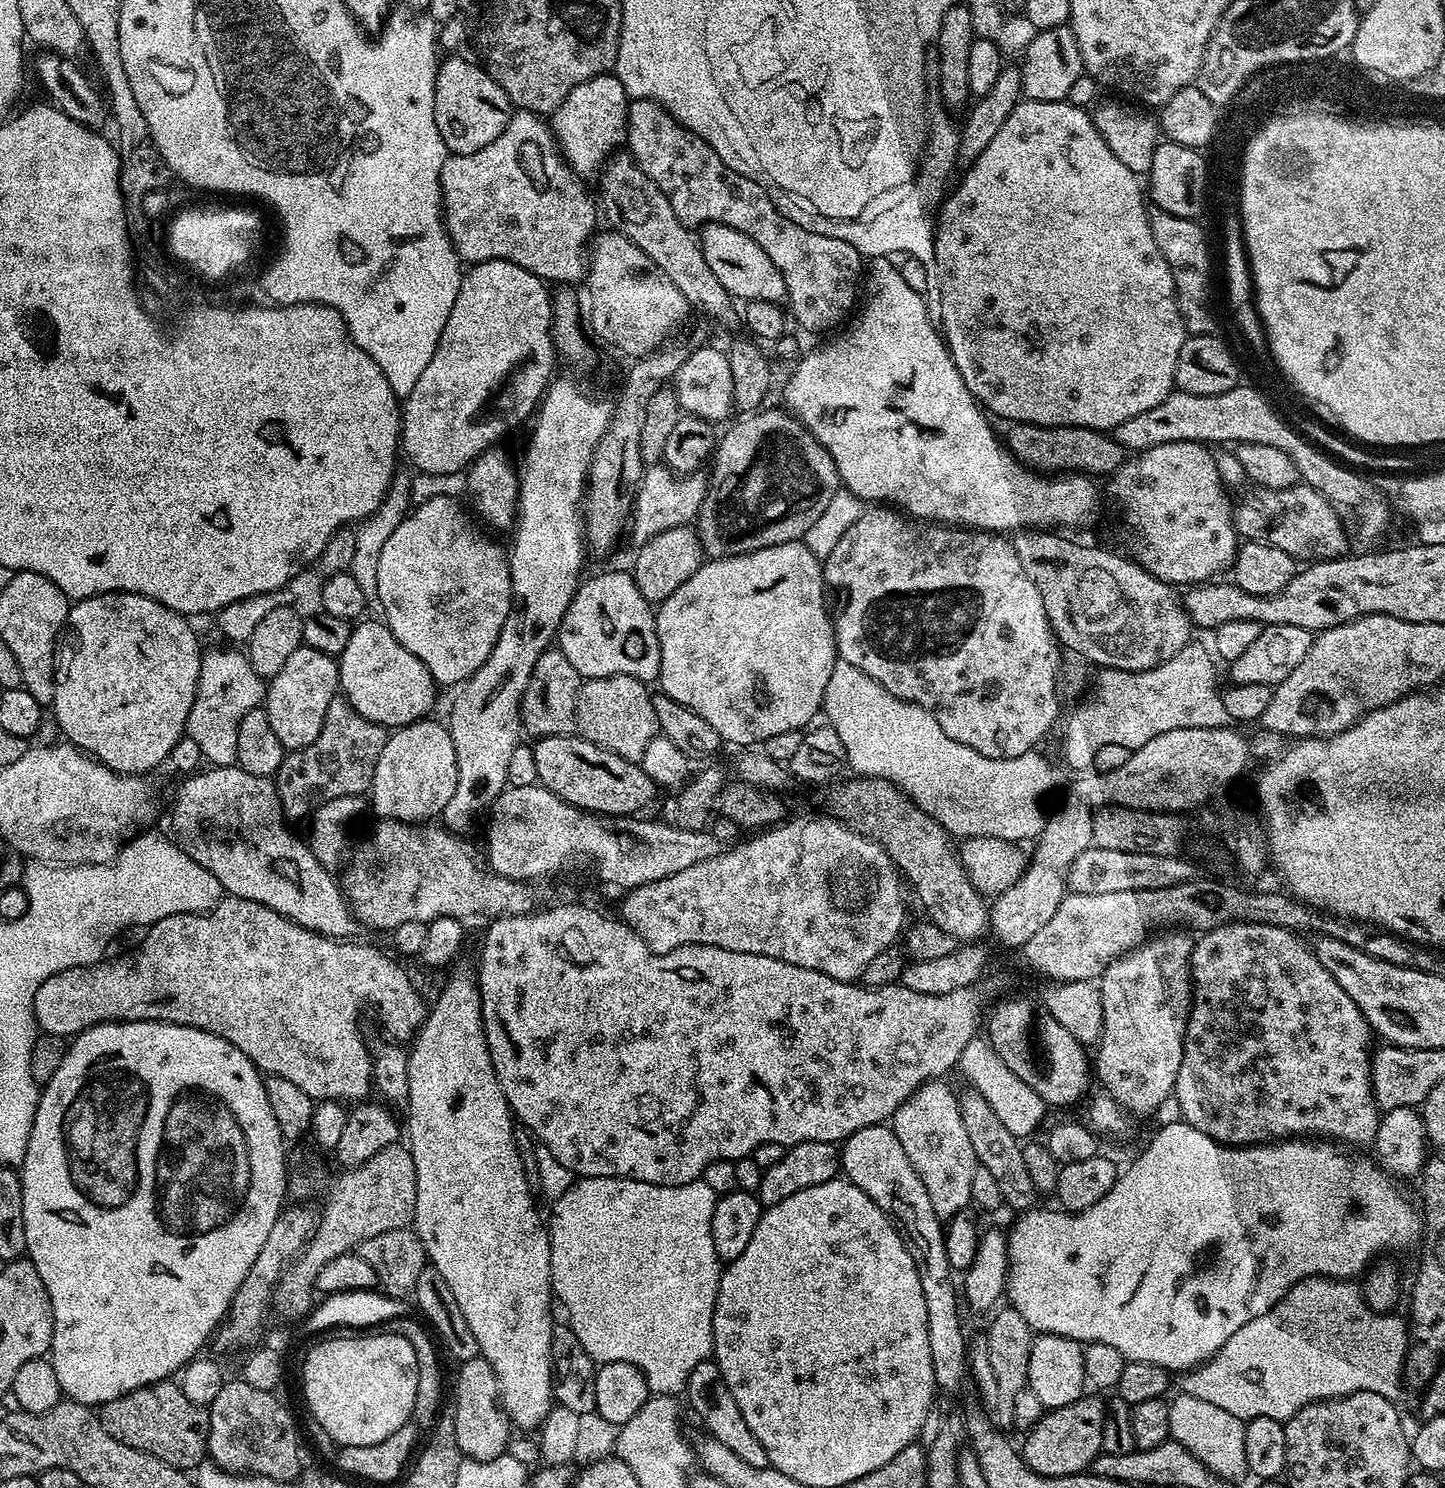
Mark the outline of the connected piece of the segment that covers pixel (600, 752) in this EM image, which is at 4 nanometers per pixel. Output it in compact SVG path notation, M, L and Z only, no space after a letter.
M579 734L571 736L541 736L534 744L534 762L538 765L538 781L558 798L583 812L595 812L601 816L636 816L658 793L658 785L640 769L639 763L622 758Z

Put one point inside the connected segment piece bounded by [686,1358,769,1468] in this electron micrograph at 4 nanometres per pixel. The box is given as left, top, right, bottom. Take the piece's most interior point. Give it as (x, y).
(711, 1399)

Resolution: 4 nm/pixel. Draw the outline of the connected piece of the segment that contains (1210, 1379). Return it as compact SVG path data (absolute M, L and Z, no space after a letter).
M1306 1276L1299 1280L1269 1312L1258 1314L1258 1318L1239 1328L1222 1350L1195 1371L1183 1373L1179 1377L1183 1395L1202 1398L1202 1402L1210 1402L1245 1422L1259 1416L1287 1422L1308 1404L1337 1400L1355 1392L1382 1394L1382 1398L1395 1401L1402 1385L1409 1329L1396 1314L1373 1312L1361 1289L1354 1285L1352 1280L1333 1280L1326 1276Z

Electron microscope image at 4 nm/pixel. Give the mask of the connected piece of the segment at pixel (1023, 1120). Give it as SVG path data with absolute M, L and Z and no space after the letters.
M977 1036L966 1044L966 1049L960 1055L959 1072L972 1084L978 1094L990 1104L1006 1129L1017 1138L1032 1133L1040 1124L1046 1105L1038 1094L1026 1082L1022 1081L1000 1058L992 1045L983 1037Z

